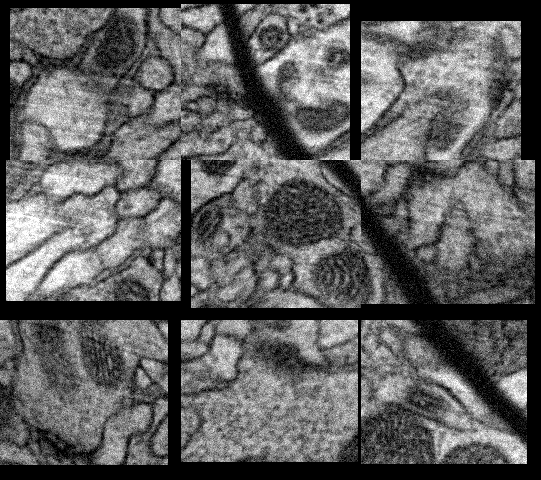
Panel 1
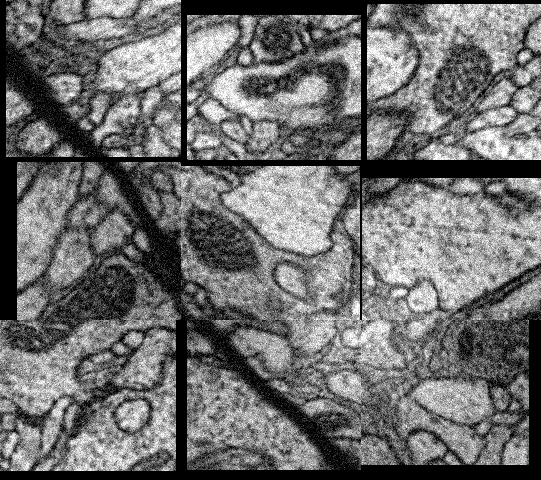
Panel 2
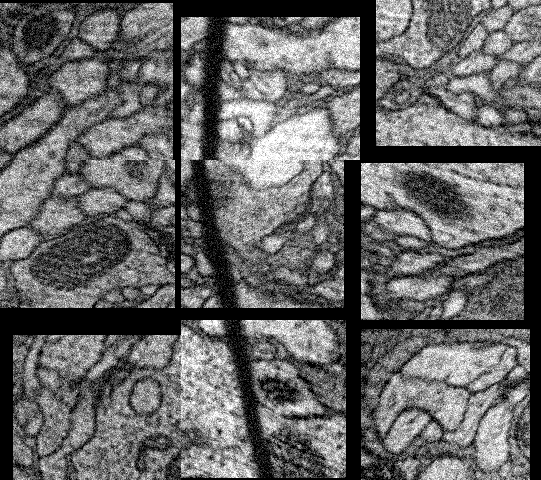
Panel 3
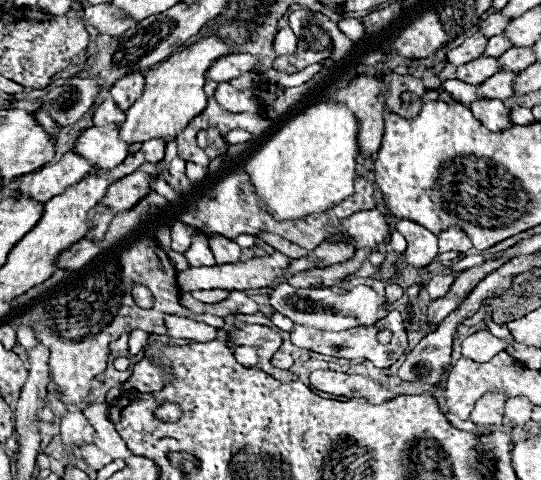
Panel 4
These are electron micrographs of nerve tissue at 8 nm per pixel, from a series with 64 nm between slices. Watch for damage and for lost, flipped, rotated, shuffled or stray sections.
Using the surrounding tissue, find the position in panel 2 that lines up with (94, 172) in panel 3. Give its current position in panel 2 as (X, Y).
(101, 198)

